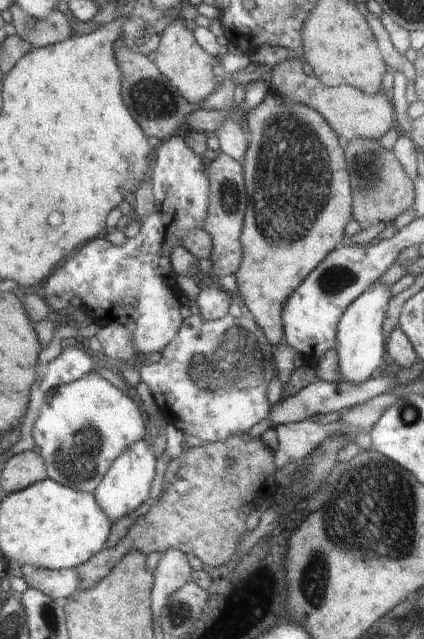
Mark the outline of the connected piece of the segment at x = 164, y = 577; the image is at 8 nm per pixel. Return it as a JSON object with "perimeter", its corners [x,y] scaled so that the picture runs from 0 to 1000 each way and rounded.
{"perimeter":[[[396,858],[380,865],[377,881],[366,889],[361,919],[361,961],[373,970],[394,937],[432,915],[453,911],[455,890],[443,883],[439,867],[417,859]]]}

